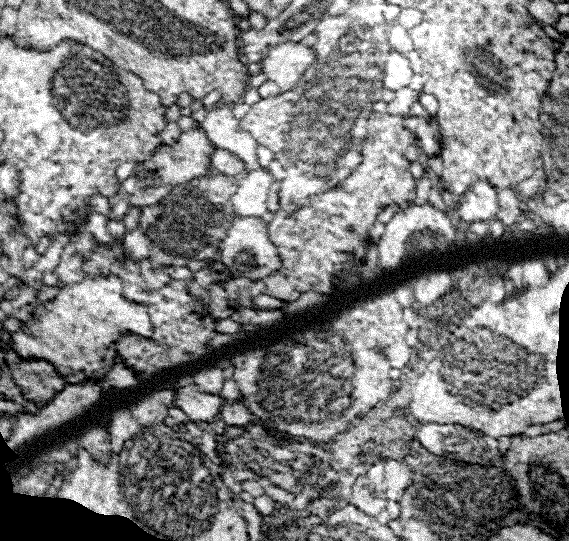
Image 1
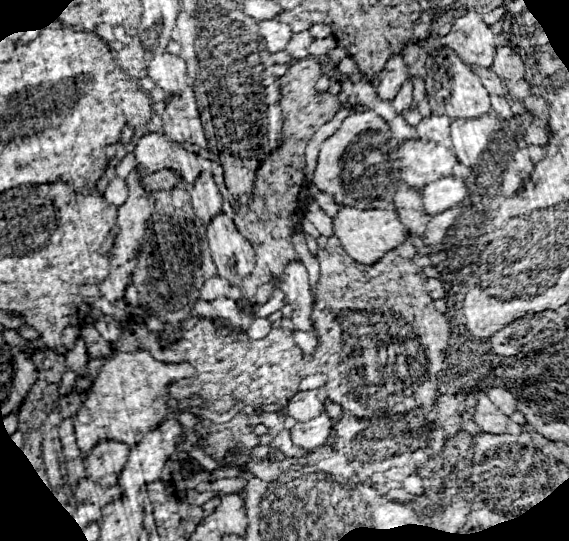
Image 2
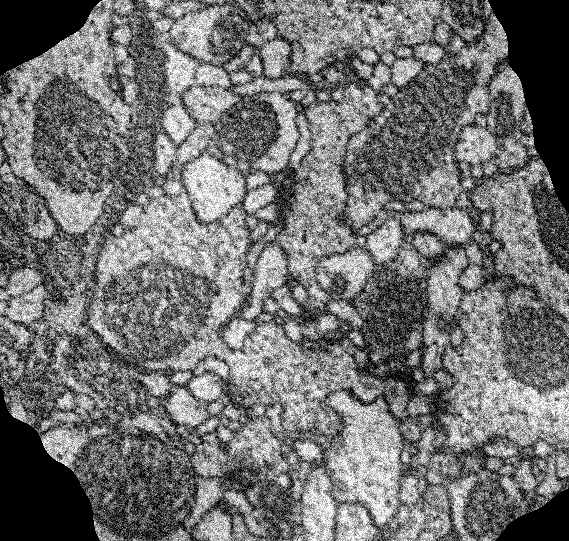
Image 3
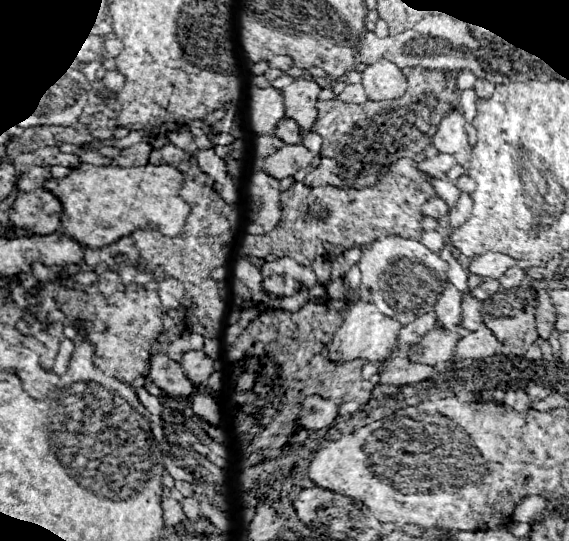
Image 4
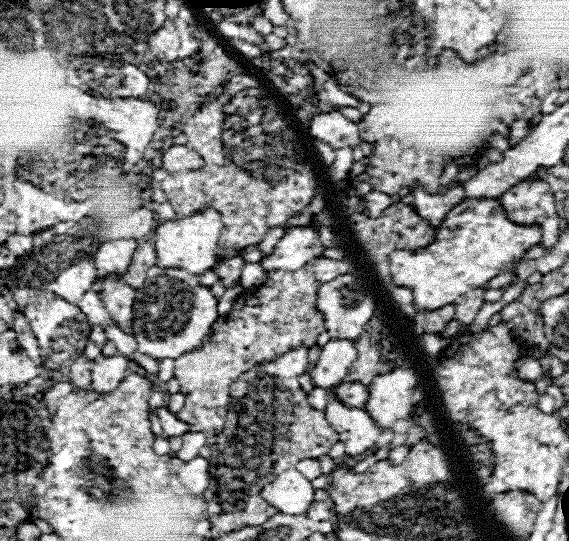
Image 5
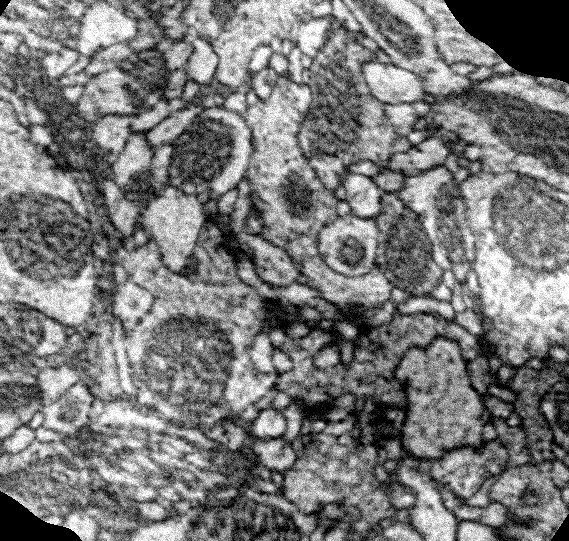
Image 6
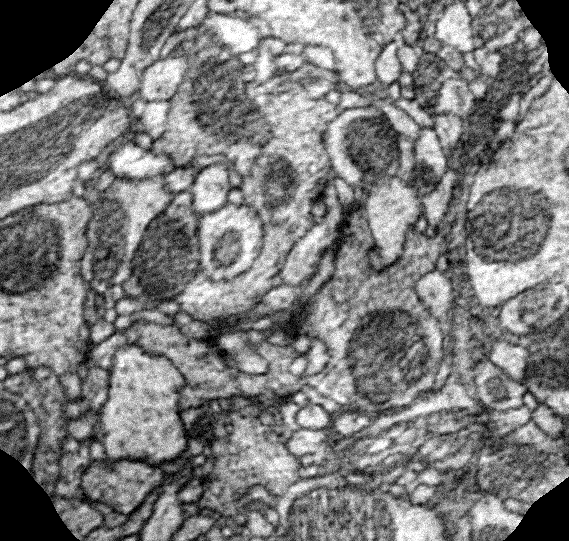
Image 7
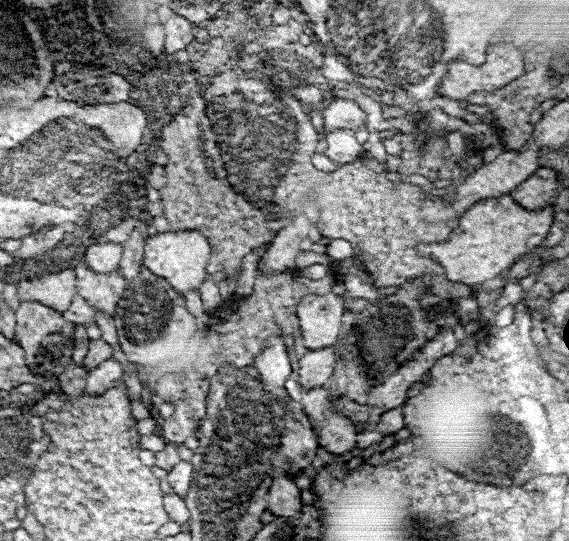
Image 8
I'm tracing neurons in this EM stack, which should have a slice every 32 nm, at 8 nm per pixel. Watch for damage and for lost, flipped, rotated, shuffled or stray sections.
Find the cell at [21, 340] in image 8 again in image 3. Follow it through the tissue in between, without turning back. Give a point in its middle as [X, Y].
[208, 35]

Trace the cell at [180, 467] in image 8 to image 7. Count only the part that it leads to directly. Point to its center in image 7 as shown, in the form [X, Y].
[234, 33]

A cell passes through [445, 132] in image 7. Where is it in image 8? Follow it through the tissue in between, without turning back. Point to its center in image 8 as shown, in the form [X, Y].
[55, 290]

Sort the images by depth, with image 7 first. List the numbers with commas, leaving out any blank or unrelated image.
7, 6, 4, 5, 1, 3, 2, 8

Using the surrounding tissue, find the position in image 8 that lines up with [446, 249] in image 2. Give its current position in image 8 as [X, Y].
[127, 207]

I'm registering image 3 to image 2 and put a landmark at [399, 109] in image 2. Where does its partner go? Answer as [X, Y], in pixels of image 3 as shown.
[252, 78]

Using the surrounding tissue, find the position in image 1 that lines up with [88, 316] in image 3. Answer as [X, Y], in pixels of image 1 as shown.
[331, 441]

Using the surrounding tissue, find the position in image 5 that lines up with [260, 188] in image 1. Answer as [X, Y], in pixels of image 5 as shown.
[326, 366]

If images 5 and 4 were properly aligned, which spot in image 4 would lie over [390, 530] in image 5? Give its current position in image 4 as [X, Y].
[322, 6]

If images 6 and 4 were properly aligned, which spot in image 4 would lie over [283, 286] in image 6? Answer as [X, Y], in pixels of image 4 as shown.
[265, 283]

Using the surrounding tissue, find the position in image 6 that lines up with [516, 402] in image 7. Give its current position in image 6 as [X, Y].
[50, 422]

